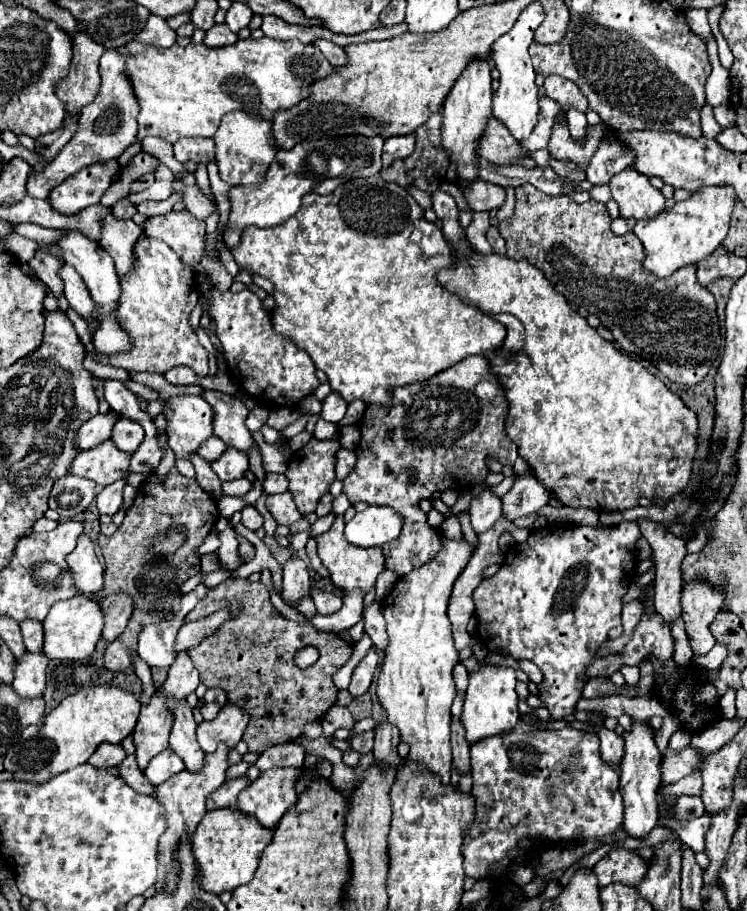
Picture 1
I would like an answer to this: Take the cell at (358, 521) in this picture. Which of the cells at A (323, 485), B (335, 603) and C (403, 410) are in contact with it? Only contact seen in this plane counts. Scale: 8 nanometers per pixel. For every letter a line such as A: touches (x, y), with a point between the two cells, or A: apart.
A: apart
B: apart
C: touches (399, 516)

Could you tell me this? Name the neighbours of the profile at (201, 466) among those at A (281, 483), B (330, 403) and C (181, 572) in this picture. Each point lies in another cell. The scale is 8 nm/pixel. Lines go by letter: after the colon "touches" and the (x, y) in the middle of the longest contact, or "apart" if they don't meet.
A: apart
B: apart
C: touches (204, 490)

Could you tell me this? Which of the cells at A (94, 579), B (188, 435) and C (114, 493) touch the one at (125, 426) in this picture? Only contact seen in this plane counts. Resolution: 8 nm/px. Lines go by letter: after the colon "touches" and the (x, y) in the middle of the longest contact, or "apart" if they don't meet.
A: apart
B: apart
C: apart

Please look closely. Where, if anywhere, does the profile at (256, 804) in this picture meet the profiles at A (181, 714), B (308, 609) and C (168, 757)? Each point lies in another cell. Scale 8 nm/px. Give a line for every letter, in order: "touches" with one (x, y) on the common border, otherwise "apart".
A: apart
B: apart
C: apart

